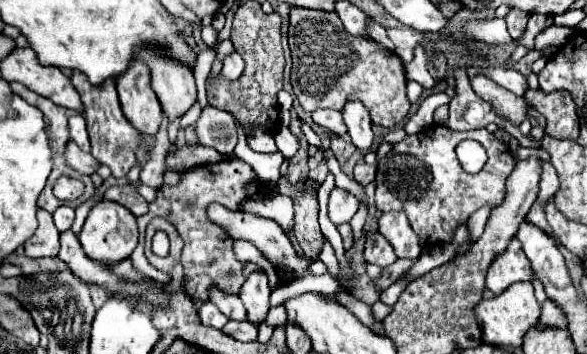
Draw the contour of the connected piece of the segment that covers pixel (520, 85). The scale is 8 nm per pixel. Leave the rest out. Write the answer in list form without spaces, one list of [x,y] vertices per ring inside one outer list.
[[[466,67],[466,73],[468,77],[476,77],[476,75],[486,75],[490,77],[492,81],[496,81],[498,85],[506,87],[508,91],[516,93],[516,95],[524,95],[528,85],[526,85],[526,77],[514,69],[496,69],[496,67]]]

